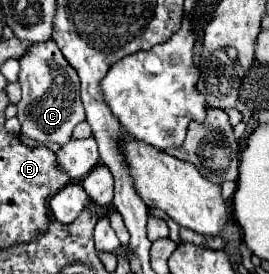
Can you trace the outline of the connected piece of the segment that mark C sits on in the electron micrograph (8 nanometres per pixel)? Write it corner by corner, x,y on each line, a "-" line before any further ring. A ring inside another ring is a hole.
55,40
35,42
19,58
19,86
23,88
23,98
17,104
17,118
21,122
21,138
33,138
39,142
67,144
71,140
73,128
85,120
85,110
81,102
81,82
75,68
63,58

